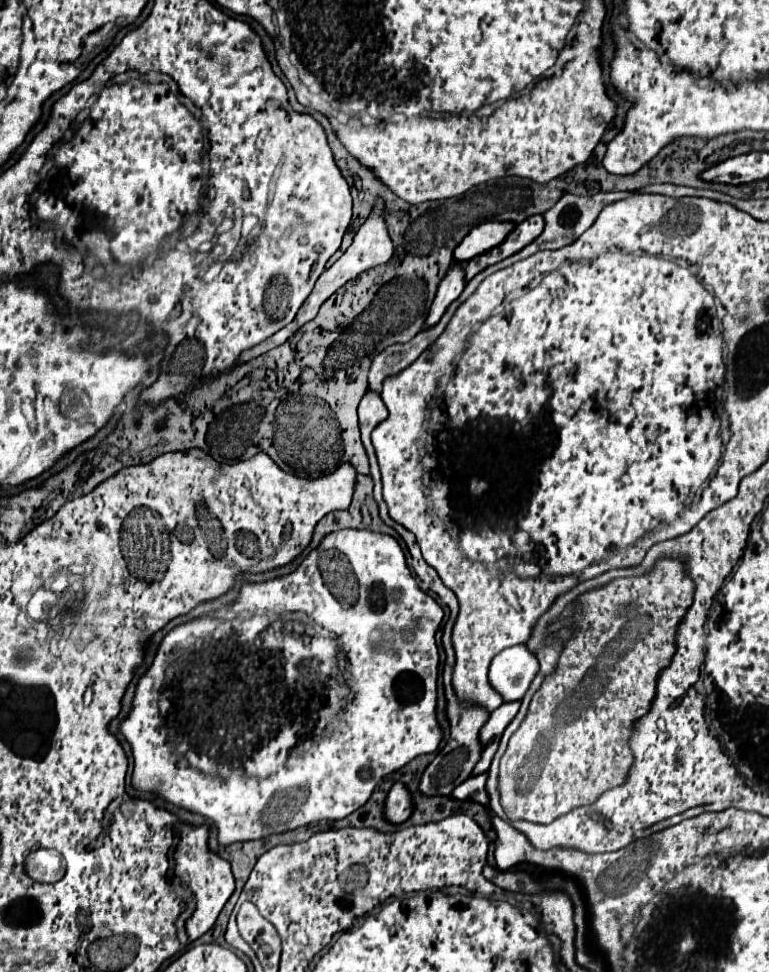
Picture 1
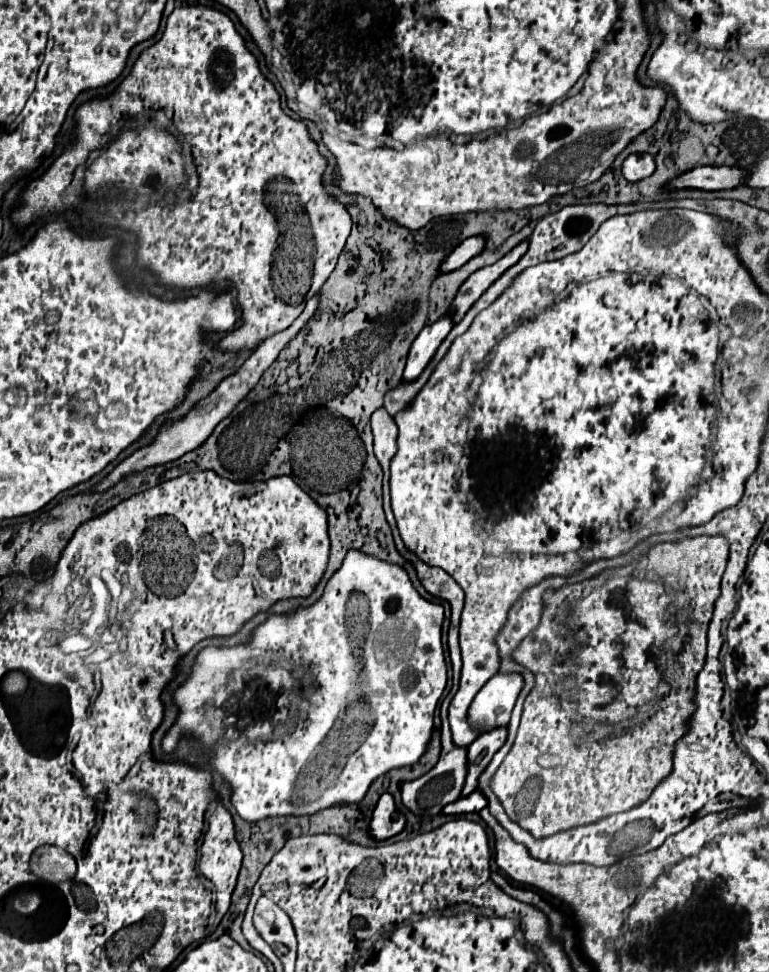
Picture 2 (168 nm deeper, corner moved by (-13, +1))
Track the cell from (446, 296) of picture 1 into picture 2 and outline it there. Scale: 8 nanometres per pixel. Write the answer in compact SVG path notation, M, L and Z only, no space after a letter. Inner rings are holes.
M442 316L438 322L422 328L422 332L412 342L410 352L408 352L408 362L406 362L404 376L402 376L404 382L414 382L424 372L424 368L428 366L428 362L432 360L432 356L436 354L438 346L444 342L452 326L454 324L450 322L450 318Z

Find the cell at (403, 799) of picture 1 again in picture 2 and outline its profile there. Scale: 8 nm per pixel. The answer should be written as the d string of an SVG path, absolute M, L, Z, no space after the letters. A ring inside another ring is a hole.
M386 792L380 796L380 800L374 806L372 812L372 820L368 824L368 832L374 840L386 840L396 836L398 832L402 832L406 820L404 814L398 812L398 808L394 806L394 798Z

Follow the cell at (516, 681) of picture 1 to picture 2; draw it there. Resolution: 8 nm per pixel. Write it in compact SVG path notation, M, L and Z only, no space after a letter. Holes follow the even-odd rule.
M496 674L490 684L484 686L484 694L476 694L468 708L470 728L478 730L478 734L486 734L494 728L506 726L522 684L522 676L518 674Z

